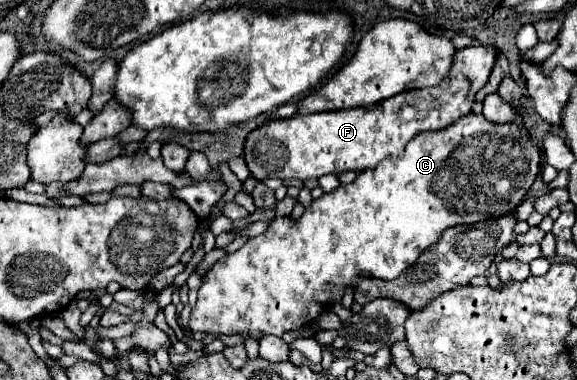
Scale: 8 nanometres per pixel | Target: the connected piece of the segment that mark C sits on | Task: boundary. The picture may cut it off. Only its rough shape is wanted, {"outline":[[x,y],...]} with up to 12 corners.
{"outline":[[470,113],[204,275],[190,329],[282,337],[514,211],[538,149]]}

